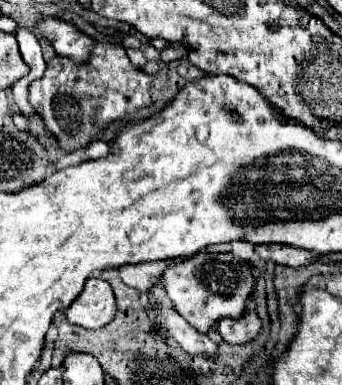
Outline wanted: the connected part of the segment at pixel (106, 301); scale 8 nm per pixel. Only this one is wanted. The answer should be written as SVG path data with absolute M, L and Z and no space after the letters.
M90 278L82 294L66 310L70 324L82 328L104 328L116 314L116 302L112 286L102 278Z

